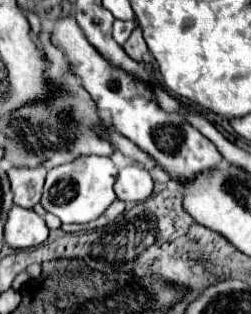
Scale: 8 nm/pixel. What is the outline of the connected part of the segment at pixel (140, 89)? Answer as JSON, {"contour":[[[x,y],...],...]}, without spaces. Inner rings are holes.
{"contour":[[[75,16],[55,22],[53,42],[67,54],[71,68],[81,78],[83,88],[97,102],[101,118],[111,122],[111,126],[135,142],[135,146],[141,146],[145,154],[151,154],[157,168],[161,168],[173,182],[183,186],[191,178],[207,174],[207,170],[215,170],[221,164],[221,154],[205,136],[201,136],[193,126],[185,124],[177,114],[165,114],[145,84],[135,82],[135,78],[111,66],[105,58],[101,58],[101,54],[97,54],[97,50],[85,40],[79,24],[75,22]]]}

